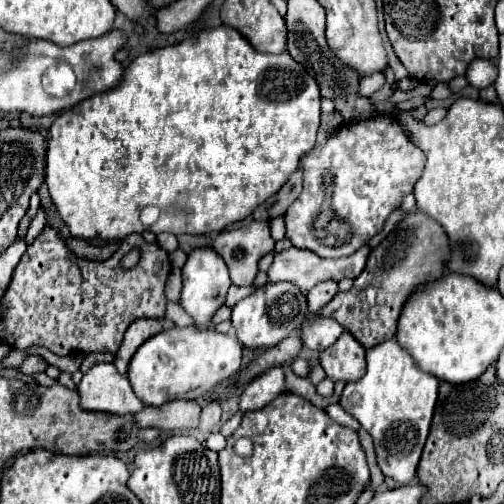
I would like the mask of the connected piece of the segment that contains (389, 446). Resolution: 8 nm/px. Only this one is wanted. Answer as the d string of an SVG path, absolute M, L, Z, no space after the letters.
M394 339L366 351L366 361L366 375L356 383L346 383L340 405L372 435L382 473L396 483L406 485L416 475L422 447L430 431L440 381L434 375L420 371Z

